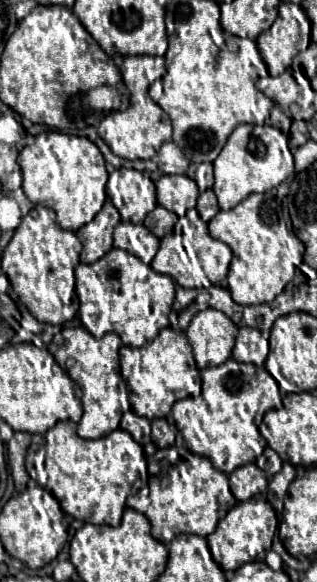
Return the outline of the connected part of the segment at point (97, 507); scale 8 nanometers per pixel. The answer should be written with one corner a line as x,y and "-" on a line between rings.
60,421
48,429
46,443
31,444
25,466
30,478
39,485
45,486
50,481
46,489
56,495
65,514
92,525
120,525
122,513
126,509
126,497
144,485
144,473
147,473
148,484
143,448
130,437
130,433
116,429
100,439
82,439
76,435
76,423
72,421

